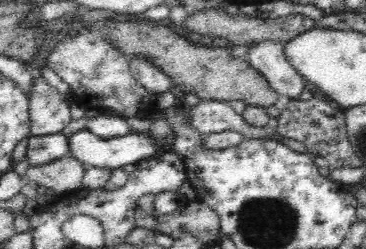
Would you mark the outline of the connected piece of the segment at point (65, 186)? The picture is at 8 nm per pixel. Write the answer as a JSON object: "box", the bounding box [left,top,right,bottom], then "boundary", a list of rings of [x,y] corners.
{"box":[25,156,85,197],"boundary":[[[74,156],[54,159],[50,163],[34,163],[25,173],[26,182],[46,187],[57,197],[82,188],[85,166]]]}

